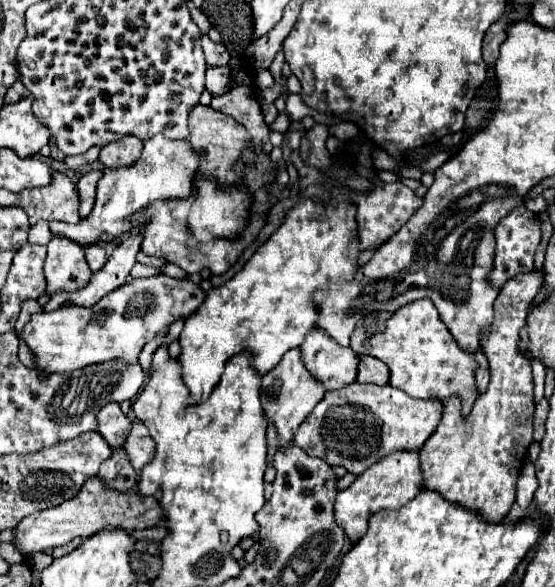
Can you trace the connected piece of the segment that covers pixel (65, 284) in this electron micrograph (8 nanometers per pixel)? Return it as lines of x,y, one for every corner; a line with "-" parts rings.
53,238
47,246
45,258
45,280
47,294
75,292
87,286
91,270
85,262
85,246
69,242
69,238

